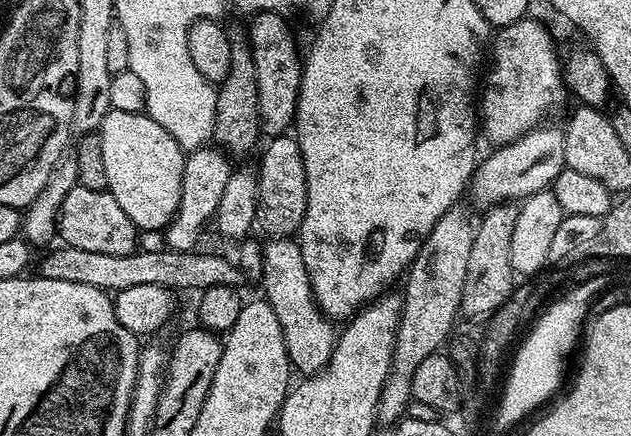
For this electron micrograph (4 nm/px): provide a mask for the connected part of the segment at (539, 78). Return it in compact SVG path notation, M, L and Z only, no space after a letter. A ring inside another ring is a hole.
M526 16L520 22L510 26L500 27L491 42L491 58L489 75L485 78L485 87L479 90L479 126L493 144L514 142L522 138L528 130L544 123L545 118L561 101L567 97L567 89L562 74L562 59L557 58L557 50L553 47L553 38L545 26L532 22L532 17Z

